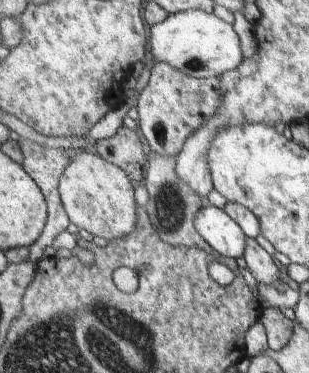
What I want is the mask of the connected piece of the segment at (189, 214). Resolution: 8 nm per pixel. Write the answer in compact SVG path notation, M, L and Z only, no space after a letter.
M148 150L148 153L146 178L143 180L146 190L149 192L146 208L155 228L160 232L161 238L172 245L206 246L206 240L197 232L194 223L197 212L205 206L206 200L202 199L202 196L178 175L177 158L153 150Z

